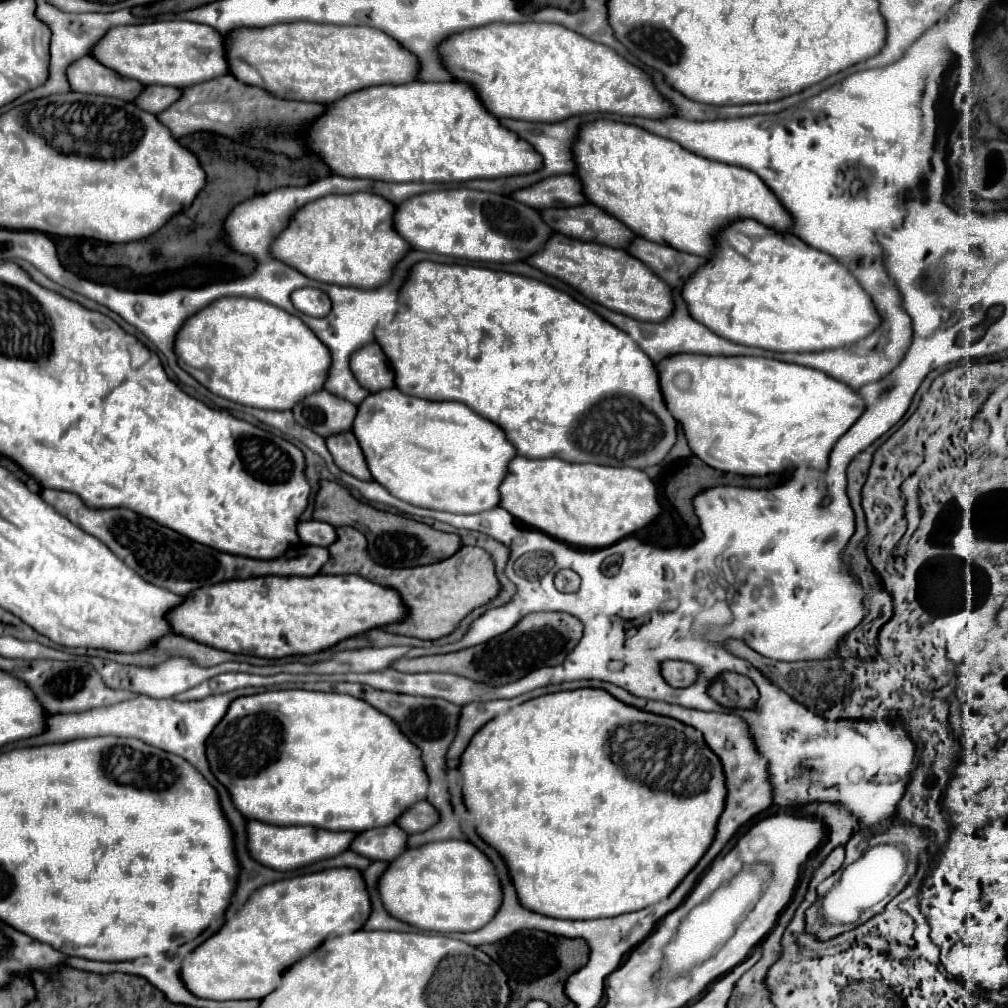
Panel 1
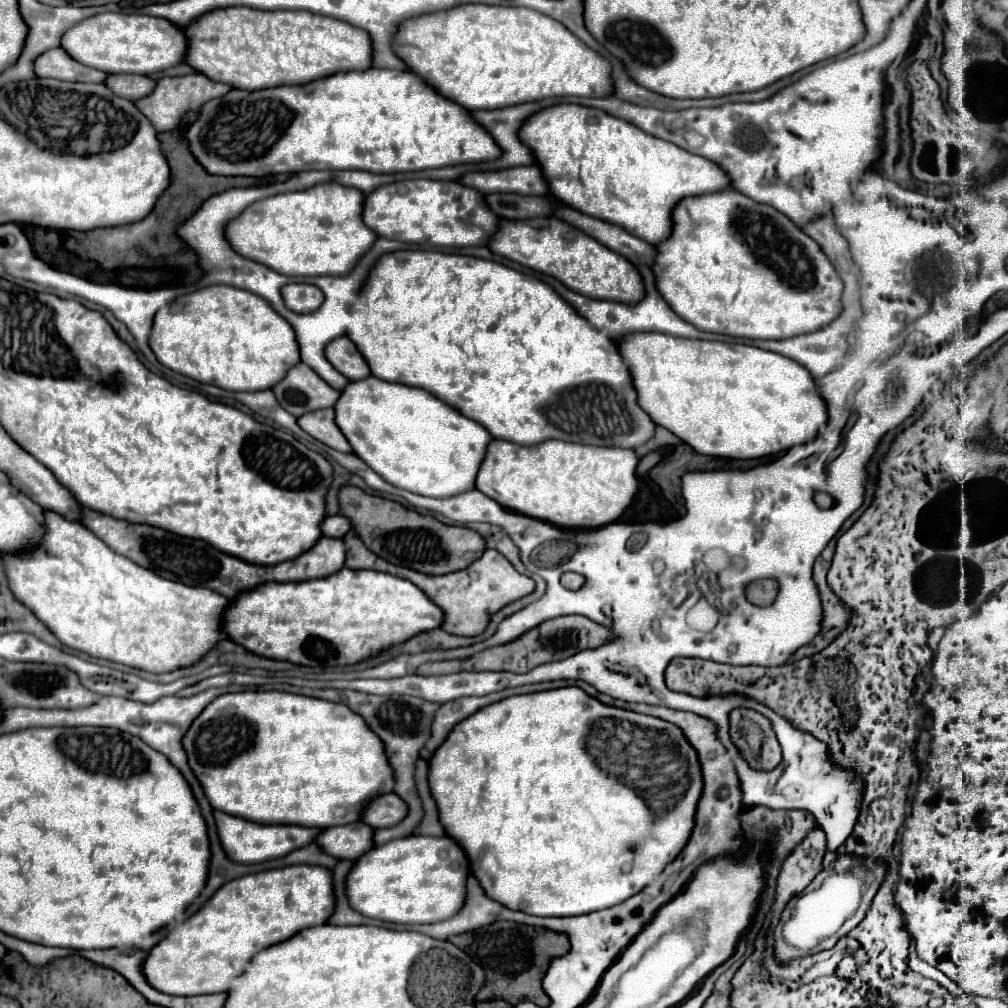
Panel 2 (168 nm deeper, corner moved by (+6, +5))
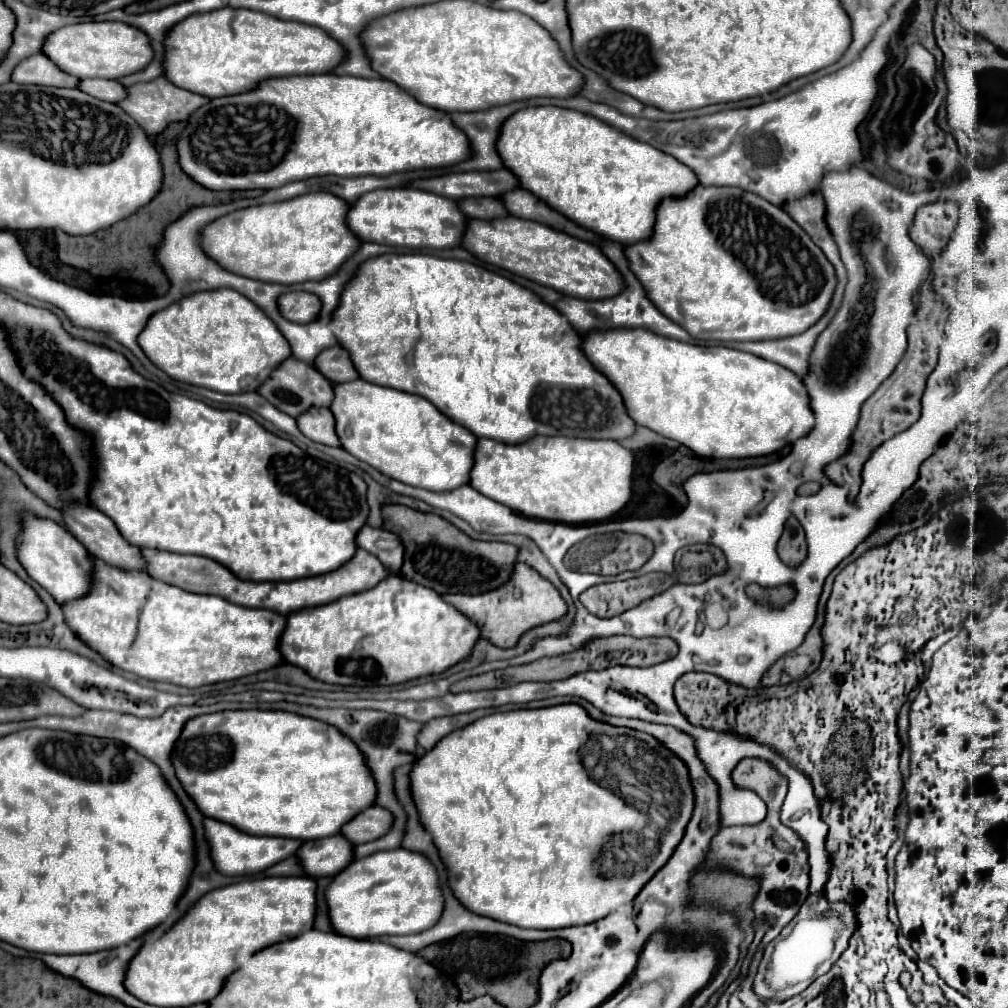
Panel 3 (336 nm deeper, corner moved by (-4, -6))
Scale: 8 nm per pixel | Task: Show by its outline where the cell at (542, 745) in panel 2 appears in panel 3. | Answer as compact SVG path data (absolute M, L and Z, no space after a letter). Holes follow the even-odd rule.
M559 704L559 706L551 706L551 708L495 712L485 718L475 720L473 724L469 724L461 730L447 734L443 740L437 742L437 746L431 752L427 752L421 760L415 762L413 772L411 772L411 790L413 790L413 798L415 798L415 804L421 814L421 822L427 830L427 834L433 838L435 846L439 848L443 862L447 864L449 886L453 888L455 896L463 902L463 906L467 906L475 914L489 916L493 920L501 920L501 922L507 922L507 924L513 924L519 928L541 928L541 930L591 924L591 922L605 918L607 914L619 910L623 904L631 902L639 894L639 890L643 890L643 886L673 856L675 848L683 840L685 828L687 828L693 808L695 808L695 794L693 794L693 786L691 786L689 768L675 752L671 752L667 746L659 744L653 736L635 732L633 728L613 728L605 722L595 722L579 704ZM617 832L625 832L625 834L617 834ZM631 832L637 834L639 840L631 840ZM647 842L651 842L649 850L655 850L653 854L647 854ZM655 856L657 856L657 860L653 860ZM637 872L641 872L641 874L637 874Z

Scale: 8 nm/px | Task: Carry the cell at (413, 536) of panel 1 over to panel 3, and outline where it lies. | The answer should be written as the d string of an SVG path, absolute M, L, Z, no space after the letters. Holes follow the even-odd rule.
M385 504L381 512L383 530L397 534L405 546L401 566L403 578L439 594L481 594L483 590L493 590L495 586L501 586L501 582L507 582L507 574L511 574L517 554L513 544L473 540L441 516L423 514L399 504Z

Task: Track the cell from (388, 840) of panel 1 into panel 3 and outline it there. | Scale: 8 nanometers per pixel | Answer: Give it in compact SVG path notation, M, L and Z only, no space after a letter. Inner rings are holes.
M335 834L331 838L307 840L299 848L297 856L301 858L301 864L311 878L323 878L345 870L355 858L353 848L355 846L343 838L343 834Z

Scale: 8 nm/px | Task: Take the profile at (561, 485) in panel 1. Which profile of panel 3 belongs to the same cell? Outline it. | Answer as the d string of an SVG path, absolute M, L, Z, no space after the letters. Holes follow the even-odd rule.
M481 438L477 442L471 486L483 496L527 516L561 524L597 524L615 516L631 500L635 456L619 442L587 442L581 438L531 438L523 446L507 446Z

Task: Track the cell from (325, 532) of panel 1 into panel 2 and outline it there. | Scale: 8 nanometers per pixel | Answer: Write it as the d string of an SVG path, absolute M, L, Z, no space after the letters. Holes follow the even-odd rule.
M335 515L335 517L327 517L321 523L321 529L323 529L323 535L327 535L327 537L343 537L347 531L353 529L353 525L347 517Z

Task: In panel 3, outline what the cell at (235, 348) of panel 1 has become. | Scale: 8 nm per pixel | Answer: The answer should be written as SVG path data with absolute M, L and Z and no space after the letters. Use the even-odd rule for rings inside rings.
M231 288L191 294L175 306L153 314L139 336L139 346L171 378L223 394L255 392L291 356L291 346L279 334L275 322Z

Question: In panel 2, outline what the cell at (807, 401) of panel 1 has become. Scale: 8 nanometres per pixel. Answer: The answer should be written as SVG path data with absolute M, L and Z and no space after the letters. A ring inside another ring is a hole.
M625 335L625 339L617 341L619 347L619 355L623 355L629 373L633 375L633 387L637 391L637 401L639 405L651 415L651 419L655 421L655 425L661 425L665 429L669 429L671 433L675 433L679 439L683 439L685 443L689 443L697 453L701 455L713 455L713 457L733 457L733 459L755 459L755 457L763 457L763 455L771 455L775 453L775 445L781 449L789 449L793 445L799 443L807 443L811 439L817 437L819 429L825 425L827 421L827 405L825 401L819 397L817 393L817 385L815 379L809 375L809 371L805 371L805 367L801 367L797 361L791 361L789 357L765 351L765 349L757 349L751 345L739 345L739 343L723 343L723 341L703 341L703 339L677 339L671 335Z

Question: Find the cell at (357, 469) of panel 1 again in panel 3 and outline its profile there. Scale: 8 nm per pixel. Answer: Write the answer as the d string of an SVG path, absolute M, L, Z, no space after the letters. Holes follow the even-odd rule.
M311 410L311 414L303 414L303 418L297 418L299 430L313 442L341 448L341 442L335 432L335 418L331 410Z

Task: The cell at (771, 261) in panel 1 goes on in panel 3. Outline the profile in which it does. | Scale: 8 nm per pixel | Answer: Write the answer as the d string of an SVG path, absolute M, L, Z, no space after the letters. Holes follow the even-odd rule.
M697 186L691 196L685 198L667 198L663 204L659 204L657 210L657 222L655 222L655 238L651 242L637 242L625 248L625 254L631 262L631 270L637 274L637 278L643 282L647 294L651 296L651 302L671 320L679 322L693 338L697 340L717 340L717 342L747 342L747 340L777 340L777 338L791 338L797 334L803 334L807 328L811 328L829 308L833 300L833 292L837 286L837 276L833 264L827 260L823 250L811 240L811 236L789 218L785 210L779 210L777 206L771 206L769 202L763 202L757 194L747 194L743 190L735 190L731 186Z

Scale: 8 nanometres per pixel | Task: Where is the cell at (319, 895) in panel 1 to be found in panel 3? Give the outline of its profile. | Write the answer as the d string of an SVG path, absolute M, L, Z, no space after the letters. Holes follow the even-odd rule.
M287 876L287 878L259 878L229 884L225 888L211 890L205 894L171 930L151 944L143 944L137 956L131 960L127 970L127 990L143 1002L155 1006L193 1006L209 1002L221 992L225 980L239 970L239 966L255 952L273 946L277 942L291 940L303 932L313 930L317 914L317 882L309 876Z

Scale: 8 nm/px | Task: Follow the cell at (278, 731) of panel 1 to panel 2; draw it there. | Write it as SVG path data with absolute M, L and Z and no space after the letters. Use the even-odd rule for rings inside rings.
M245 691L245 693L221 695L221 697L213 699L201 711L201 715L189 725L181 743L187 753L187 763L189 763L191 771L195 773L195 777L199 779L203 793L209 799L211 807L225 811L229 815L249 819L253 823L301 825L301 827L317 827L317 829L331 827L331 825L345 825L345 823L359 821L363 807L373 797L393 791L393 771L389 769L389 763L385 759L385 749L383 749L381 739L377 739L377 735L373 731L369 731L369 727L363 723L363 719L357 713L353 713L349 707L339 705L339 703L331 703L331 701L323 701L323 699L281 693L281 691Z

